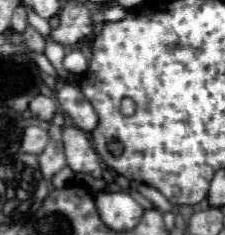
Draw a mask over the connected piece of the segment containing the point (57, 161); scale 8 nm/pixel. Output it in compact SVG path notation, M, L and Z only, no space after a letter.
M56 113L54 119L50 121L48 133L50 133L50 143L46 145L46 149L42 151L42 155L38 157L40 161L40 171L46 179L52 179L54 173L58 173L64 165L66 165L66 157L64 157L64 147L62 147L62 115Z

